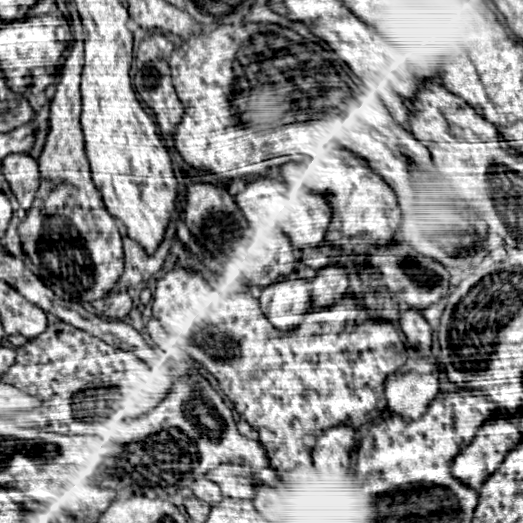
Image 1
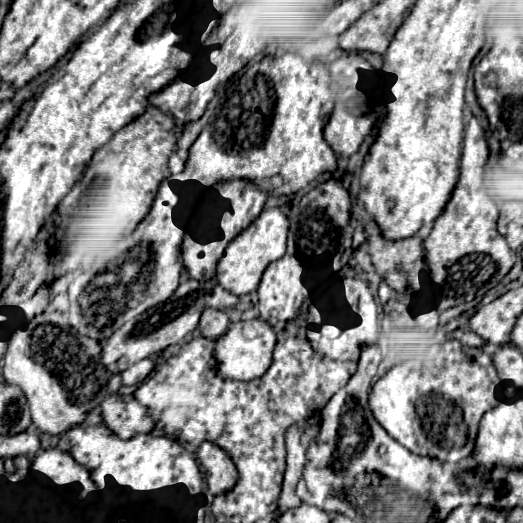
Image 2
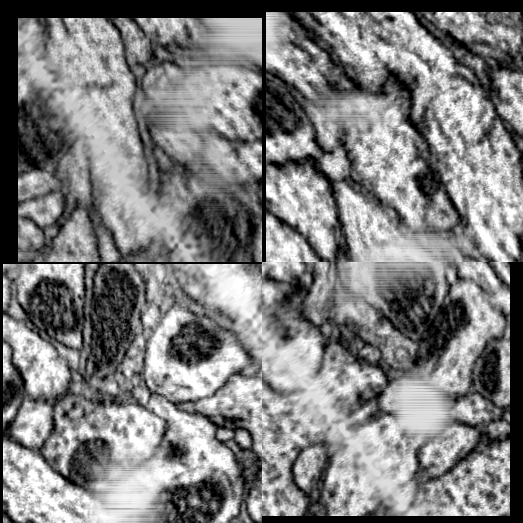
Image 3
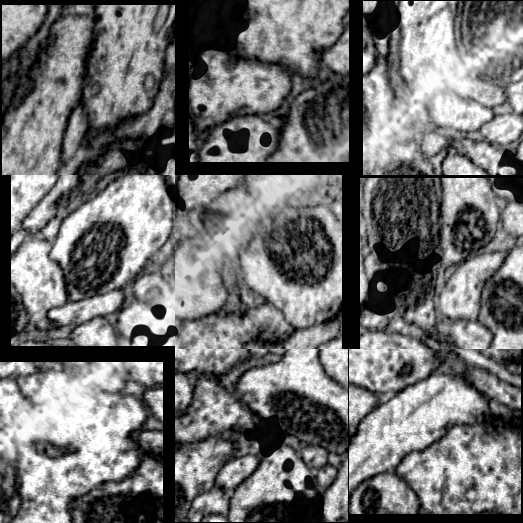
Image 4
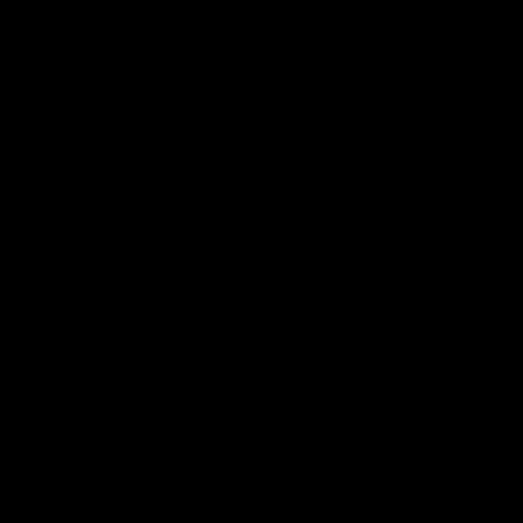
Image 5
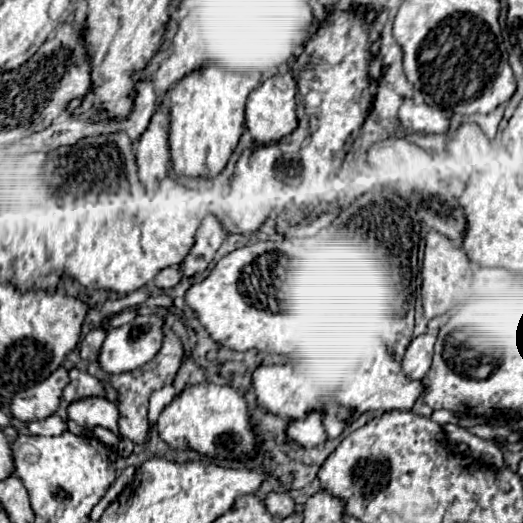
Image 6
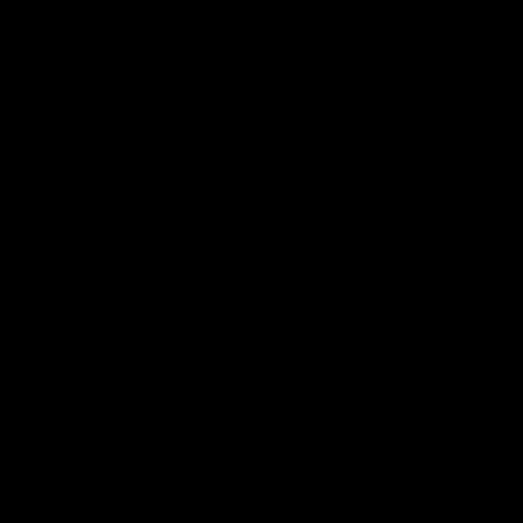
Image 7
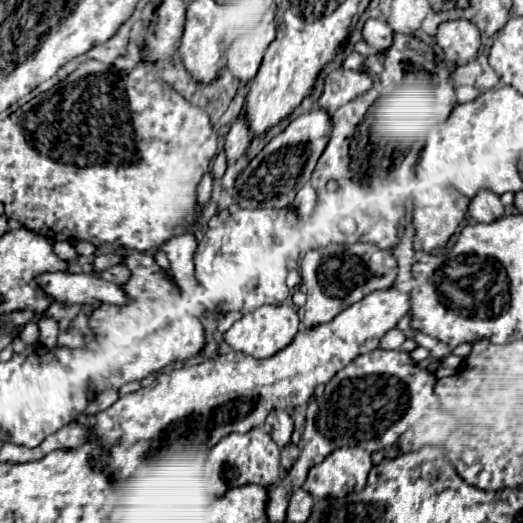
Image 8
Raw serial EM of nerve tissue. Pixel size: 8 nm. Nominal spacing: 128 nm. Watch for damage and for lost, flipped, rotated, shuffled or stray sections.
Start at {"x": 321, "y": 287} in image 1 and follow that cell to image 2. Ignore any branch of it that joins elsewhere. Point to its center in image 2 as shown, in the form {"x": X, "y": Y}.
{"x": 214, "y": 325}

